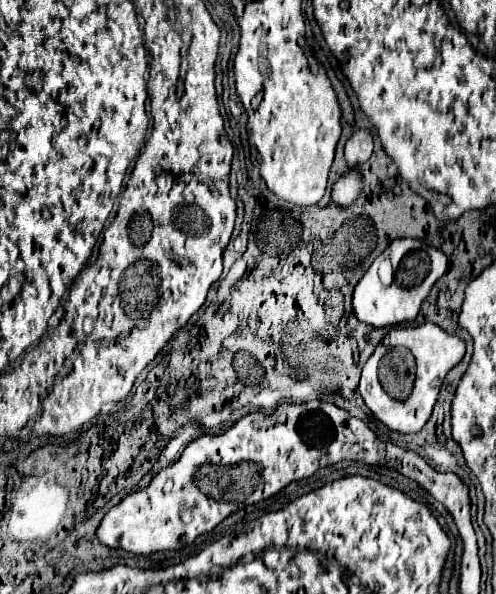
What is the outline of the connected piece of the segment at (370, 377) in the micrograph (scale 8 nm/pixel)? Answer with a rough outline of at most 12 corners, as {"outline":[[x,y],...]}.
{"outline":[[436,323],[394,327],[360,393],[388,429],[430,419],[464,341]]}

